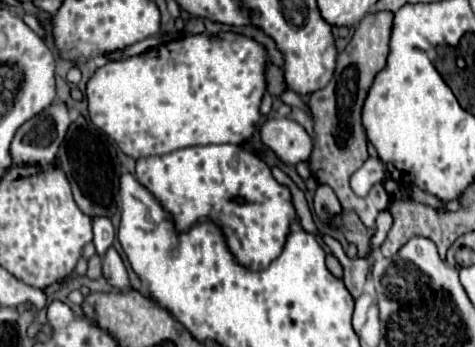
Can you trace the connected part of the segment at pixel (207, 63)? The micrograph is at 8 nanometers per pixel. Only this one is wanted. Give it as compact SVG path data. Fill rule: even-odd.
M236 32L194 34L164 42L144 54L108 62L90 76L86 84L88 114L118 148L130 158L170 154L198 144L242 144L248 140L260 120L260 102L266 94L268 52L264 44Z

